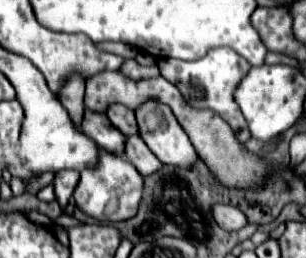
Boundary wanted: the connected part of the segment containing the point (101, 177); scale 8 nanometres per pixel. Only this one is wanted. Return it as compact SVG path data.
M101 150L101 166L97 170L81 172L81 180L73 192L73 198L77 208L83 214L99 222L121 222L137 214L141 206L143 186L145 186L145 180L141 174L137 174L137 168L131 162L123 158L113 158L113 154L105 154Z

